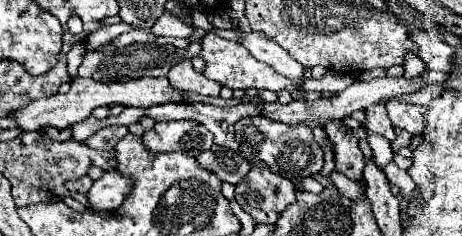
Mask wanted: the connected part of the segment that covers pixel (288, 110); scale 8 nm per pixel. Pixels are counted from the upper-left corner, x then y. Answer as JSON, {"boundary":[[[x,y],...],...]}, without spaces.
{"boundary":[[[423,73],[421,77],[415,77],[415,79],[407,79],[405,75],[401,77],[381,77],[381,79],[373,79],[373,81],[355,81],[353,85],[349,85],[345,91],[337,93],[335,97],[321,97],[317,99],[317,103],[303,103],[299,99],[293,99],[291,103],[287,105],[281,105],[281,103],[265,103],[263,105],[263,115],[269,117],[269,119],[275,119],[275,121],[281,121],[281,123],[289,123],[289,125],[297,125],[297,123],[305,123],[307,127],[315,129],[315,127],[323,127],[329,119],[343,119],[343,117],[349,117],[353,111],[357,109],[365,109],[367,105],[373,105],[373,103],[379,103],[379,101],[387,101],[395,95],[407,95],[407,93],[415,93],[419,87],[425,87],[427,85],[427,73]]]}

